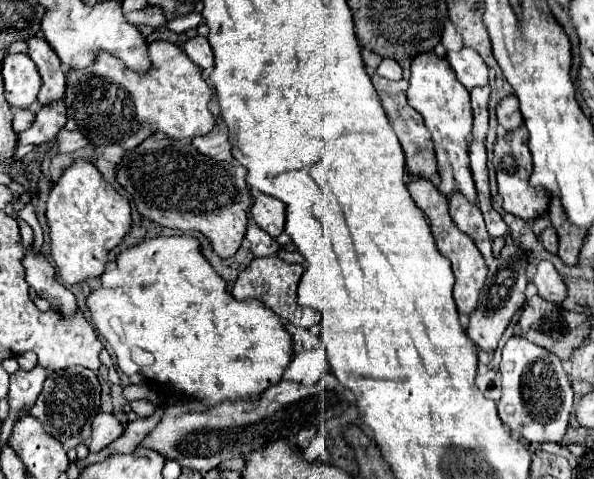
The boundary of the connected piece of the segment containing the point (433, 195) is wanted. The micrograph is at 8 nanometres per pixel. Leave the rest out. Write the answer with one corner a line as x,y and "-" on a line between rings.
426,179
410,181
410,183
408,183
408,191
410,191
414,203
418,205
418,209
420,209
420,211
424,213
424,217
428,219
438,251
440,251
444,257
448,257
450,263
452,263
452,271
454,271
454,277
456,277
454,301
456,301
458,313
460,313
460,315
470,315
470,313
474,313
474,305
478,303
478,297
480,297
480,291
482,291
484,279
486,279
486,263
484,263
478,247
474,245
474,241
472,241
470,237
466,237
466,235
454,225
454,221
452,221
452,217
450,217
450,211
448,211
448,199
442,197
442,195
438,193
438,189
436,189
430,181
426,181

